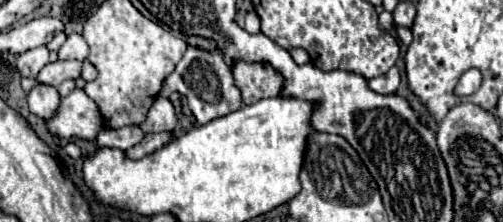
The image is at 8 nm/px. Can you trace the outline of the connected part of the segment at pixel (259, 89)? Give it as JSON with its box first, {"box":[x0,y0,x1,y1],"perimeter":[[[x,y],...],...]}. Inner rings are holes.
{"box":[231,61,285,105],"perimeter":[[[237,61],[231,67],[237,89],[241,91],[243,105],[251,105],[261,97],[277,97],[285,85],[285,77],[269,63]]]}

